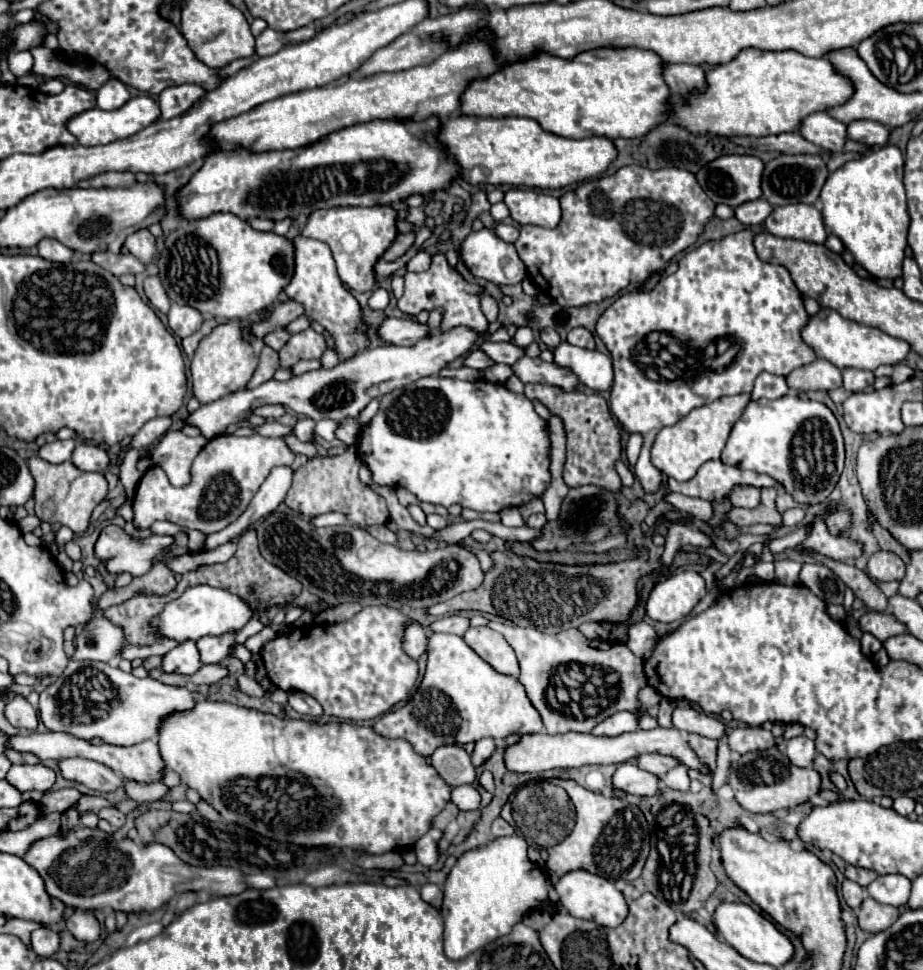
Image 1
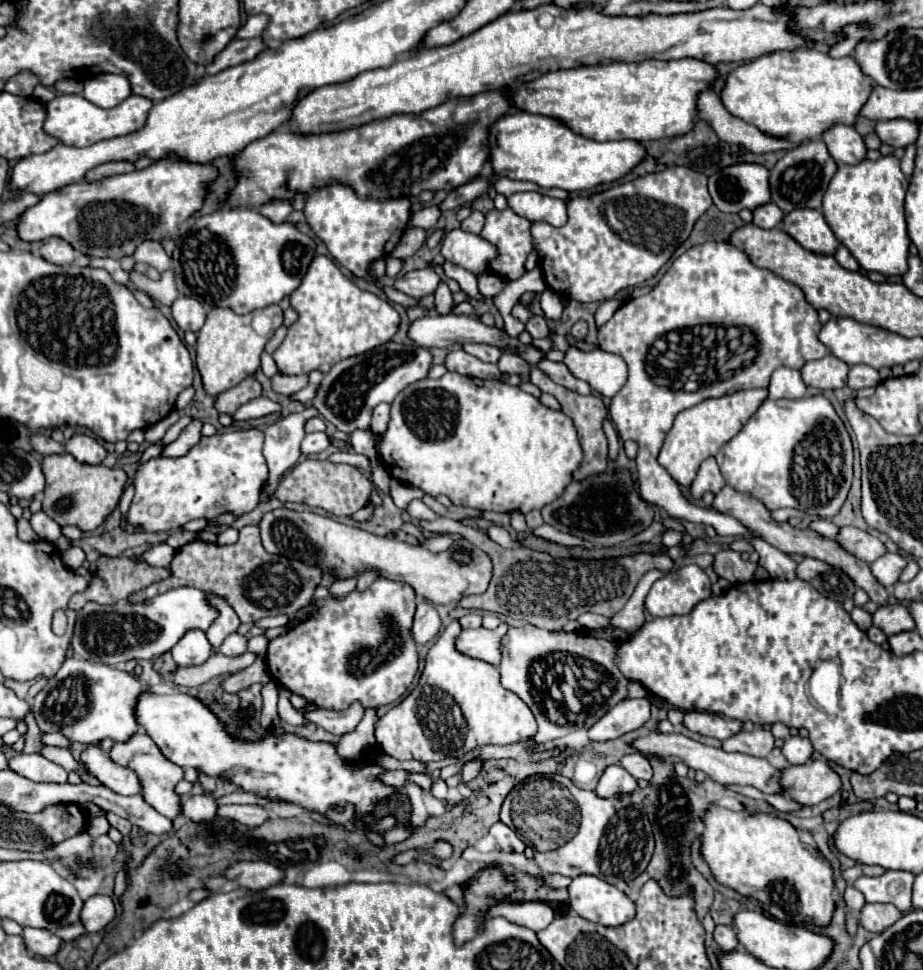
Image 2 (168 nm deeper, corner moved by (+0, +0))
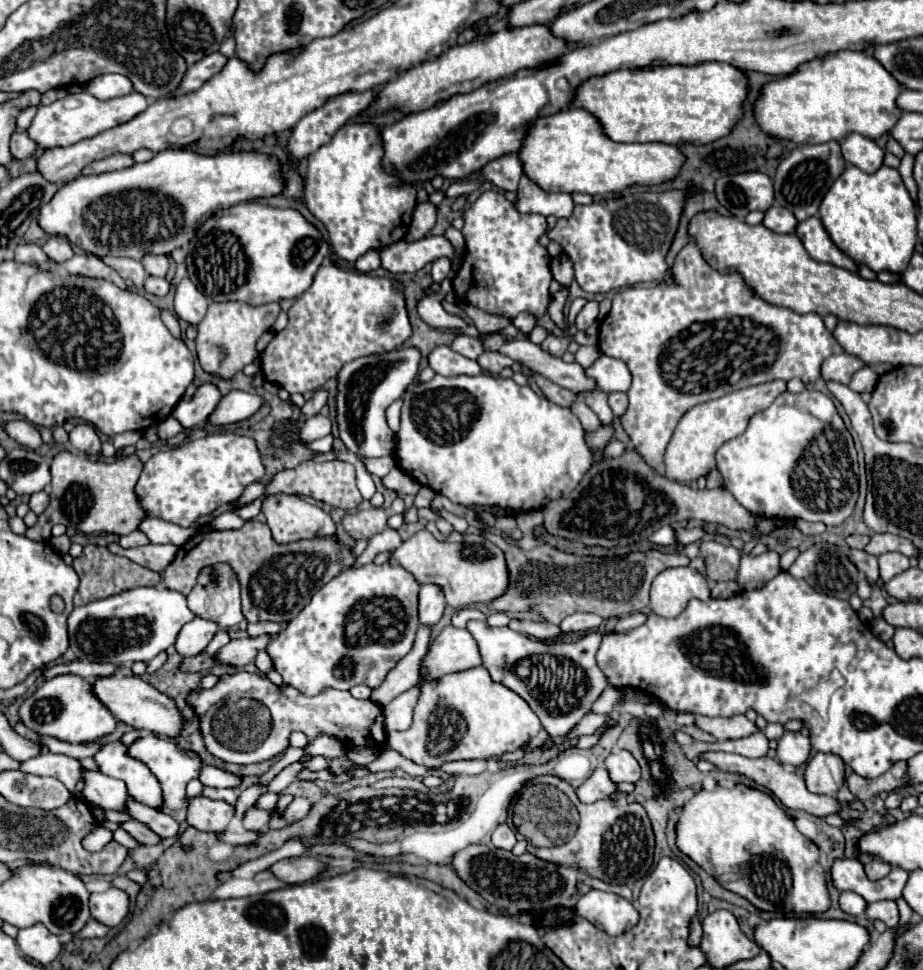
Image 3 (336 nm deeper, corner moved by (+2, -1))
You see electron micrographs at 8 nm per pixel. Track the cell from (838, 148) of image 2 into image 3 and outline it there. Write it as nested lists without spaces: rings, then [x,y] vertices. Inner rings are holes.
[[[852,133],[840,143],[840,147],[844,159],[862,169],[864,173],[876,173],[882,167],[884,149],[878,147],[878,143],[868,137]]]

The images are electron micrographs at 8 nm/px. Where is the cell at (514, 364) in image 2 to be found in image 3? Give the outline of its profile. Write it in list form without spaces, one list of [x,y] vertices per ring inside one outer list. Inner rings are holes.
[[[484,349],[484,353],[476,359],[478,361],[478,365],[486,371],[486,373],[500,373],[504,367],[512,367],[512,359],[510,357],[506,357],[506,355],[502,355],[502,353],[498,353],[498,351],[490,351],[490,349]]]

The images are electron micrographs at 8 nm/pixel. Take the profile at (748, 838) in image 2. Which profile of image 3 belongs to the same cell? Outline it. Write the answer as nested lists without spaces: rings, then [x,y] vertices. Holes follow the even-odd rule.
[[[736,783],[734,787],[694,789],[688,803],[680,809],[676,821],[676,845],[710,873],[724,889],[748,899],[760,911],[772,913],[824,913],[830,907],[830,895],[826,889],[826,873],[820,865],[818,847],[808,841],[788,817],[788,813],[764,791]]]

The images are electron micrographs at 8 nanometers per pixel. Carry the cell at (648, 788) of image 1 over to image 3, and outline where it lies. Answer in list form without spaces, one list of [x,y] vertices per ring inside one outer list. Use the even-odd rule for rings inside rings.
[[[598,767],[578,789],[576,795],[582,803],[594,803],[598,799],[608,799],[612,793],[616,793],[616,785],[608,779],[608,771],[604,767]]]

